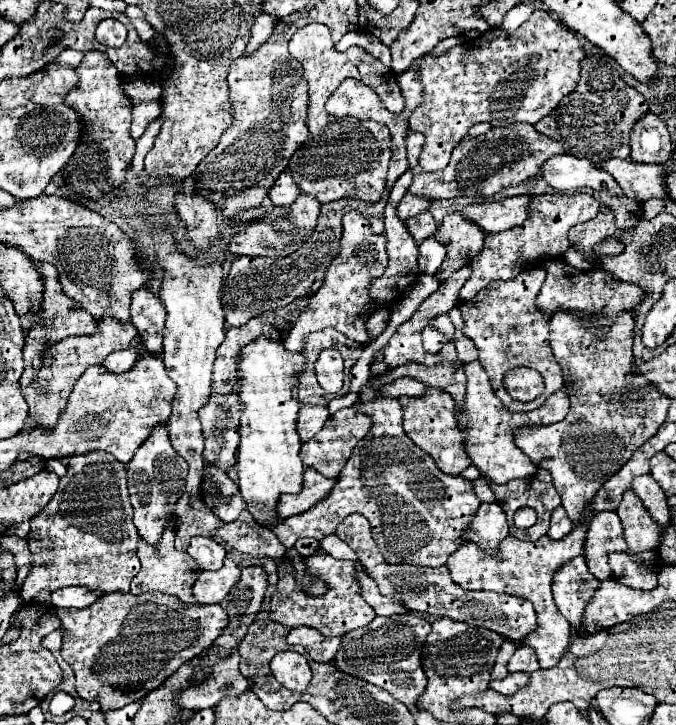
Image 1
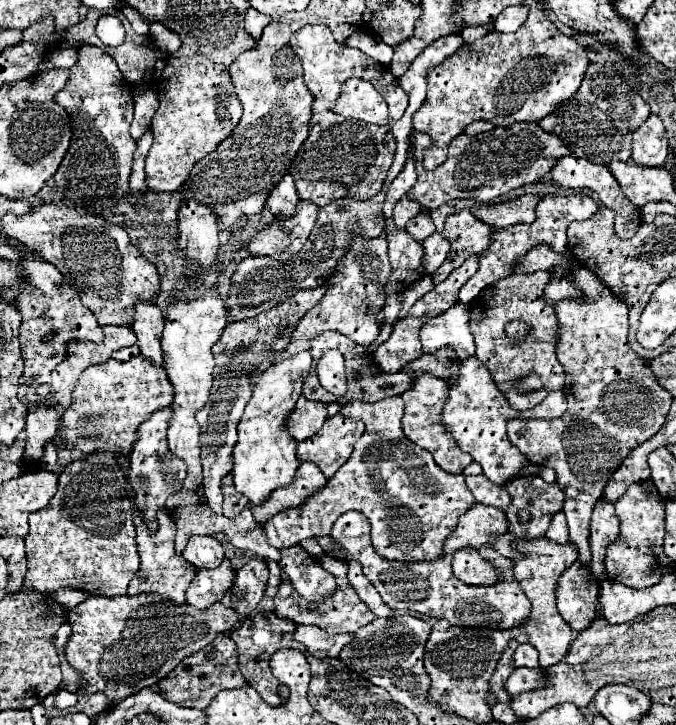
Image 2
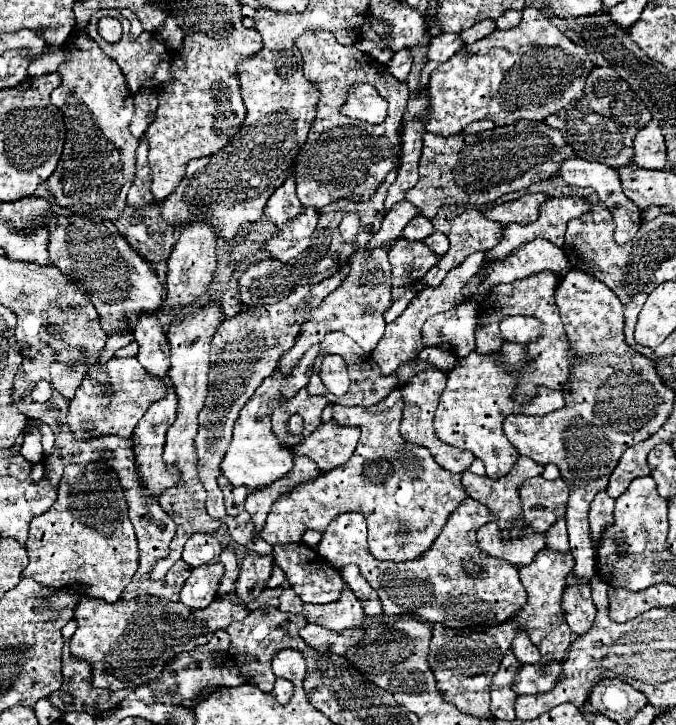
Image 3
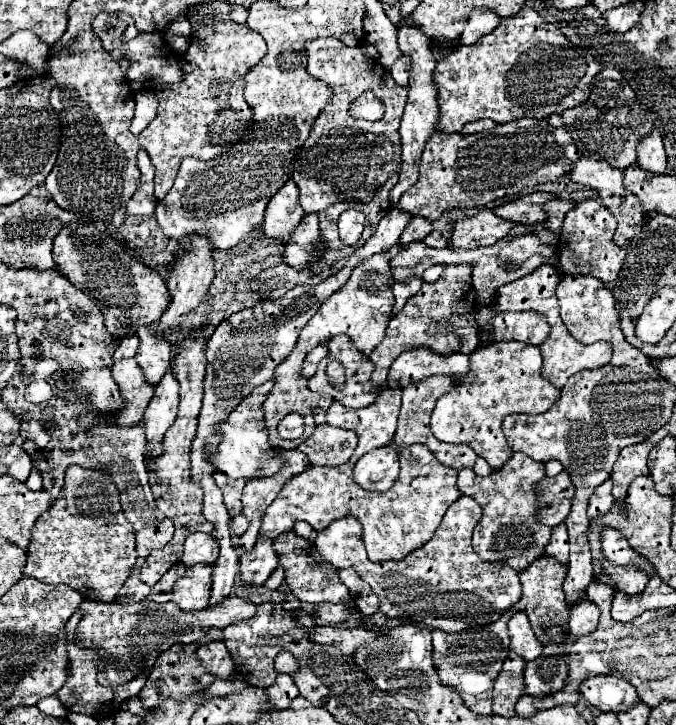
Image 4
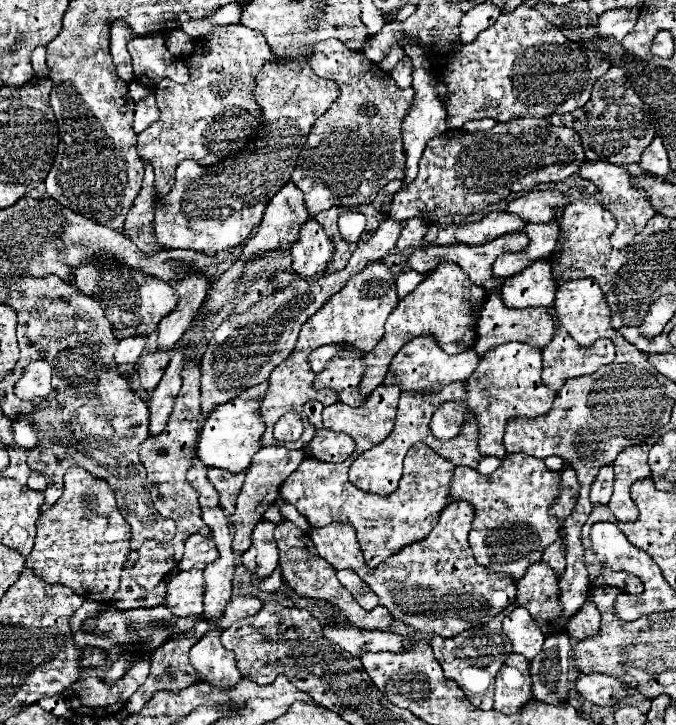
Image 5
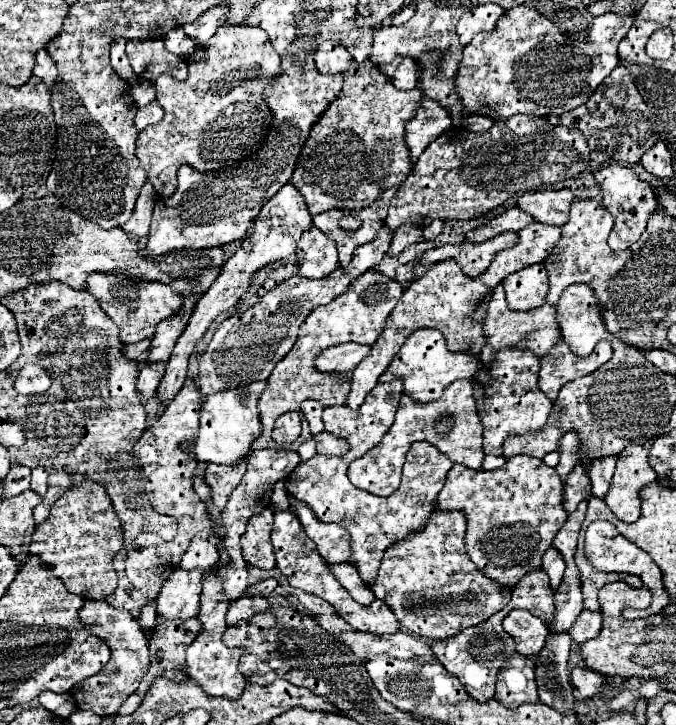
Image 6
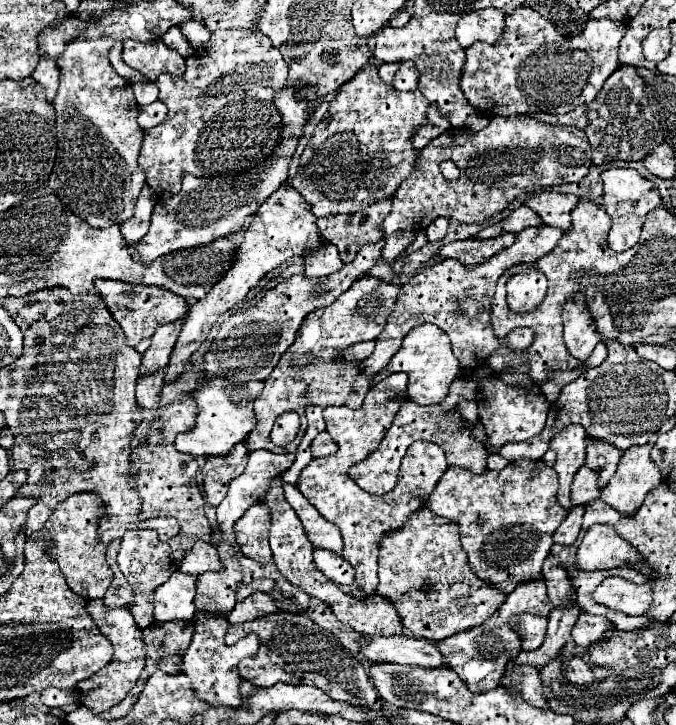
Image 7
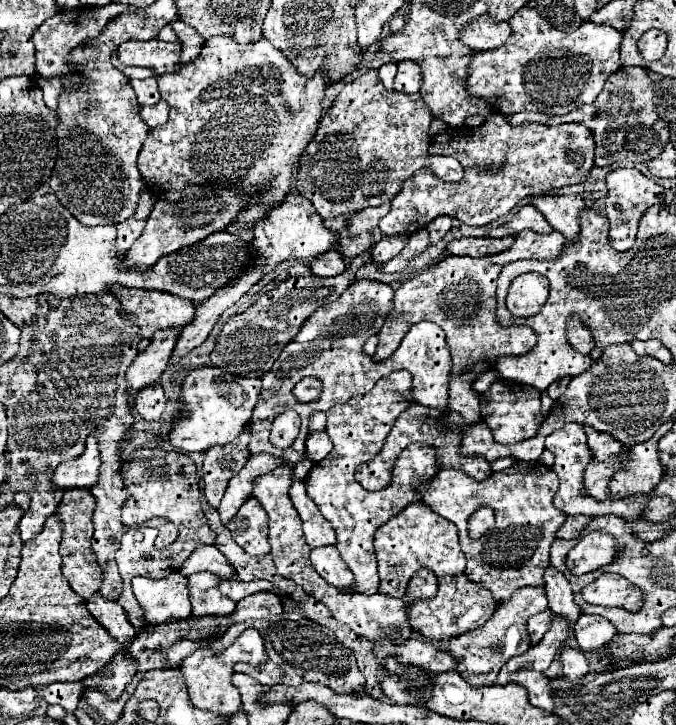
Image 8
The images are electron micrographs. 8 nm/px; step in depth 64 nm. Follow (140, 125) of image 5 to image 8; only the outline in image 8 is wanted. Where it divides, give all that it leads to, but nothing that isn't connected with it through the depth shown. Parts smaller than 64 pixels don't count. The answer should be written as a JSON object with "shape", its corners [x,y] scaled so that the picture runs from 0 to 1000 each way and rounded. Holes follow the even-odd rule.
{"shape":[[[237,138],[228,146],[213,146],[207,157],[210,157],[210,166],[219,171],[219,177],[231,177],[249,166],[249,143]]]}

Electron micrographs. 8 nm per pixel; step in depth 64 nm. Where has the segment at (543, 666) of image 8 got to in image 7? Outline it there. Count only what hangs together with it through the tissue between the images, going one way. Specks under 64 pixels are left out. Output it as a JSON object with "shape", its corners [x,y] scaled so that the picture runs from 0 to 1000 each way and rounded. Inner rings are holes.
{"shape":[[[846,811],[846,822],[843,822],[843,841],[817,841],[814,852],[811,852],[811,874],[805,888],[790,897],[790,899],[769,899],[766,908],[760,908],[760,916],[787,916],[793,921],[805,919],[808,913],[814,913],[825,897],[843,883],[843,872],[846,863],[852,861],[858,847],[858,836],[849,825],[849,811]]]}

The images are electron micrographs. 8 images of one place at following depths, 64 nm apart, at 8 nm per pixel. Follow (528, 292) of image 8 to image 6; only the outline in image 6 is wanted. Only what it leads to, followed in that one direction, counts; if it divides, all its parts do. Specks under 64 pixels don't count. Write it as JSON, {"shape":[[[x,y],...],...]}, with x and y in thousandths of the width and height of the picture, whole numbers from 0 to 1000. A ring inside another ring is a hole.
{"shape":[[[805,364],[781,367],[754,378],[746,389],[749,417],[757,428],[784,428],[802,422],[811,406],[811,375]]]}

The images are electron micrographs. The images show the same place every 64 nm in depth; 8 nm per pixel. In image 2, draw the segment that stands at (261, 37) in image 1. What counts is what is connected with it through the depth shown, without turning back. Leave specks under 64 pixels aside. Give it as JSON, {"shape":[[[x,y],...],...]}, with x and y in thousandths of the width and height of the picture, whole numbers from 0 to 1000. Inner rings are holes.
{"shape":[[[370,11],[370,14],[364,17],[364,44],[373,47],[373,50],[382,55],[382,52],[388,50],[391,36],[396,36],[399,28],[402,28],[402,25],[393,25],[393,19],[385,19],[382,14]]]}

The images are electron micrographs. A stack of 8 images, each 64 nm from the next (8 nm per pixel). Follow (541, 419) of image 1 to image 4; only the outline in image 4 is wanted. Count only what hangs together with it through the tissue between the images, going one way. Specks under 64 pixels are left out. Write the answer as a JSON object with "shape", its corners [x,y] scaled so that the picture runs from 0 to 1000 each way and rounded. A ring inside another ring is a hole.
{"shape":[[[728,472],[722,477],[710,477],[695,488],[695,516],[689,521],[669,521],[669,538],[648,549],[645,563],[639,568],[636,590],[639,599],[663,612],[692,612],[698,621],[716,632],[725,646],[734,651],[740,648],[757,629],[757,621],[749,615],[749,604],[743,596],[743,579],[751,571],[760,568],[775,568],[775,571],[805,571],[820,560],[820,554],[828,549],[828,538],[814,532],[799,519],[799,505],[802,505],[802,491],[793,477],[775,474],[775,472]]]}

